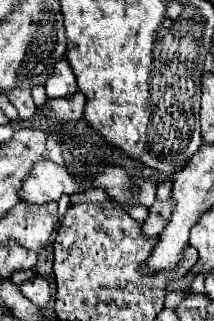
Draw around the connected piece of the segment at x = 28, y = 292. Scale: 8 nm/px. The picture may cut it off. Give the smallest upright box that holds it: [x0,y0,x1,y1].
[18,277,50,305]

